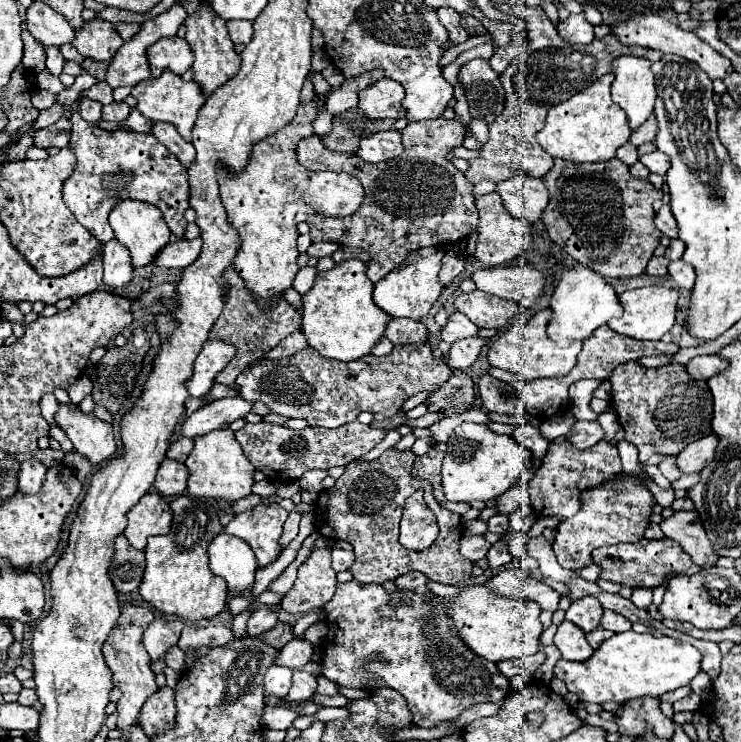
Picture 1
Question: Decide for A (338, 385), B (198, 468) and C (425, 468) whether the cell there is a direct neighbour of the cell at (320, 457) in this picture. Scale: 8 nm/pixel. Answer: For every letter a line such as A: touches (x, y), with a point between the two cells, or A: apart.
A: touches (331, 428)
B: touches (243, 452)
C: apart

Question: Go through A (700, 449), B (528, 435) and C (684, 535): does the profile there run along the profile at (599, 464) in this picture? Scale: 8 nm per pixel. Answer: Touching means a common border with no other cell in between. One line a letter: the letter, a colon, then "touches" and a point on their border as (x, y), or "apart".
A: apart
B: touches (547, 449)
C: apart

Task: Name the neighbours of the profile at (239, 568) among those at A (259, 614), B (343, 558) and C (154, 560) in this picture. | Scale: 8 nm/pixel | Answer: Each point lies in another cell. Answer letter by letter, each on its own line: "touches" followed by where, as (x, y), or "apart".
A: apart
B: apart
C: touches (209, 563)

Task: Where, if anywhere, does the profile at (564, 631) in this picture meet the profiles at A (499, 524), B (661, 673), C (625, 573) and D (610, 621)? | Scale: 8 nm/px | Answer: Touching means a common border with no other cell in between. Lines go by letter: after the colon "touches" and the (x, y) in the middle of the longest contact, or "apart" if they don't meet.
A: apart
B: touches (577, 661)
C: apart
D: apart

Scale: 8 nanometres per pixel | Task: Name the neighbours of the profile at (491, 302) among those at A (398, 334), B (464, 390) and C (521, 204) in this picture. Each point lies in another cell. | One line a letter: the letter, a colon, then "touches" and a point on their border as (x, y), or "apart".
A: apart
B: apart
C: apart

